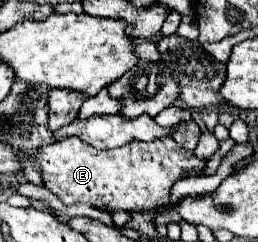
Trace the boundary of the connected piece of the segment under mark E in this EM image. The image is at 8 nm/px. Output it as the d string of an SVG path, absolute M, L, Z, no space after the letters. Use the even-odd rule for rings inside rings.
M66 137L62 141L54 141L46 147L40 147L38 149L38 155L34 157L36 159L36 167L42 171L42 179L44 179L44 185L48 189L52 189L54 195L58 195L66 205L70 203L88 203L96 209L102 209L102 211L160 211L160 209L166 209L168 205L172 205L170 201L170 189L176 181L184 179L188 171L200 175L206 167L206 161L196 157L192 151L180 147L172 137L162 137L162 139L154 139L150 143L146 141L130 141L118 149L106 149L106 151L100 151L100 149L94 149L90 147L88 143L84 143L82 139L78 137Z

